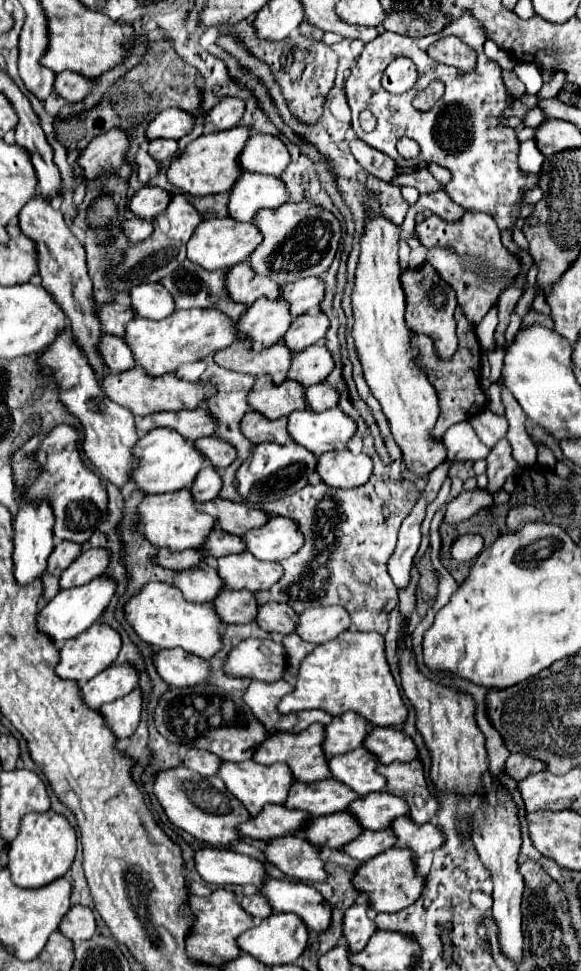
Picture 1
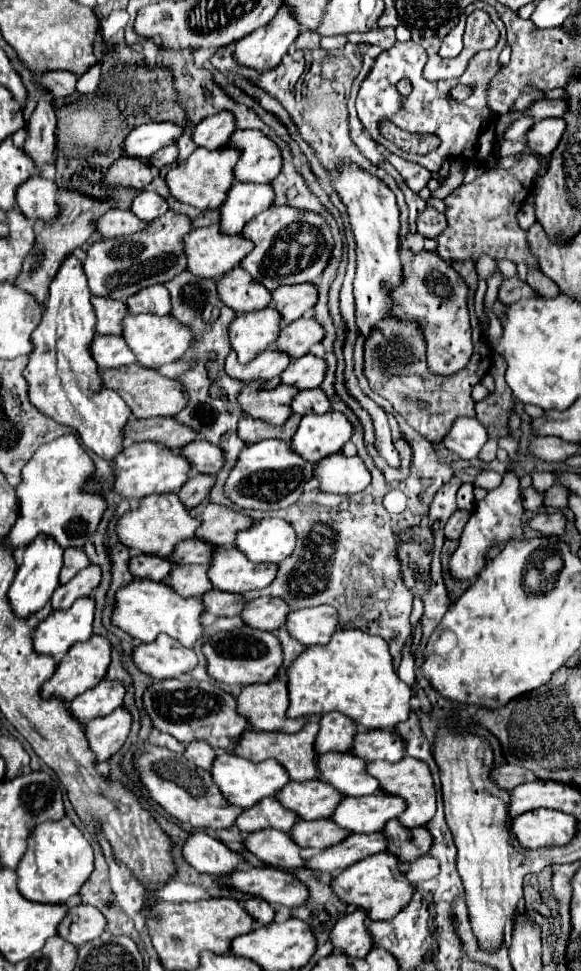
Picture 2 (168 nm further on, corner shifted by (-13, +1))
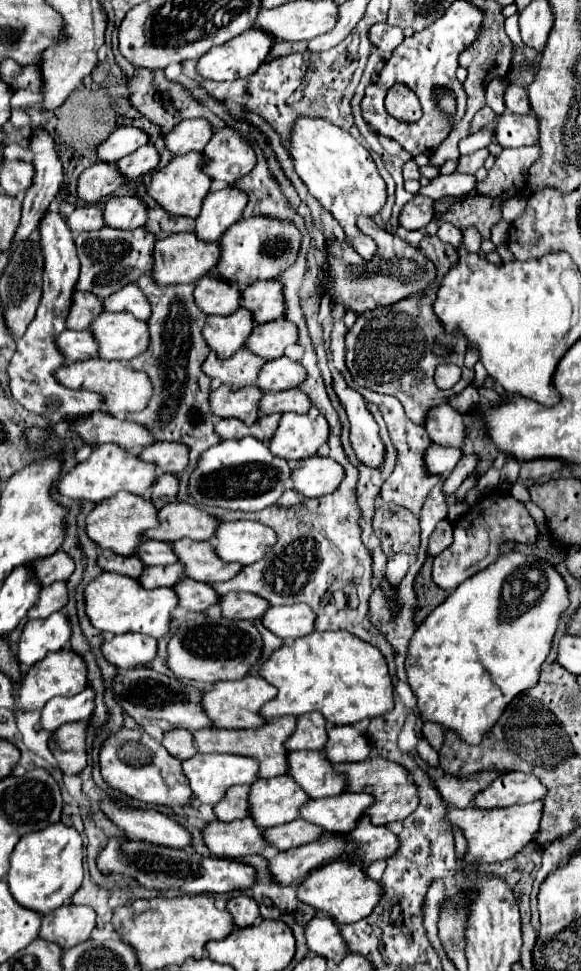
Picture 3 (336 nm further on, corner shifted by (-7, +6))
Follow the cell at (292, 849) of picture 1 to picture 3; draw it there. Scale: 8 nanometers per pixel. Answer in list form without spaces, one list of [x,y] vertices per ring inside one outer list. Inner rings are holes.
[[[250,817],[232,823],[210,821],[202,829],[202,837],[204,837],[204,845],[216,857],[236,859],[236,857],[260,853],[260,849],[266,847],[262,829],[256,827],[256,823]]]

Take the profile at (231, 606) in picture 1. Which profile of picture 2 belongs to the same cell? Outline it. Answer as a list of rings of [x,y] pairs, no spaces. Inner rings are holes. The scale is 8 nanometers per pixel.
[[[210,590],[204,594],[202,598],[206,612],[212,612],[214,616],[240,616],[244,606],[246,606],[246,598],[242,594],[226,594],[222,590]]]

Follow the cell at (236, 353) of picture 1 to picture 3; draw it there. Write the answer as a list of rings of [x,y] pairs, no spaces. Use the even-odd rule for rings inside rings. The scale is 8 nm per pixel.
[[[240,349],[228,359],[218,359],[216,353],[208,353],[202,371],[210,379],[220,379],[222,383],[232,385],[232,389],[240,389],[244,385],[254,385],[260,365],[264,365],[262,357],[256,357],[248,349]]]

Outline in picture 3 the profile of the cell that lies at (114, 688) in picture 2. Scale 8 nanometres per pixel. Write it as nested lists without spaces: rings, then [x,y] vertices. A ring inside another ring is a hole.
[[[84,689],[74,697],[56,697],[44,705],[44,717],[36,723],[36,731],[56,731],[64,723],[74,723],[88,719],[94,711],[94,693]]]

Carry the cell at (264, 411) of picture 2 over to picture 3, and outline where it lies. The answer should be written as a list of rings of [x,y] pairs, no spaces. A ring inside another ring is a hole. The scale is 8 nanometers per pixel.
[[[220,385],[208,397],[212,413],[216,417],[234,417],[246,425],[252,425],[260,415],[256,413],[256,401],[260,401],[262,393],[256,387],[244,387],[238,391],[230,391],[230,385]]]

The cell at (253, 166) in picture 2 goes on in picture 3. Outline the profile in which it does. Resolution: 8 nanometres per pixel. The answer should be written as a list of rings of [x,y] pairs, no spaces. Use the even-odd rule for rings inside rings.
[[[230,127],[216,131],[204,147],[202,155],[202,171],[210,179],[226,181],[230,185],[232,181],[236,181],[236,177],[244,177],[244,173],[250,173],[256,165],[256,155],[252,147],[244,143],[244,137]]]

